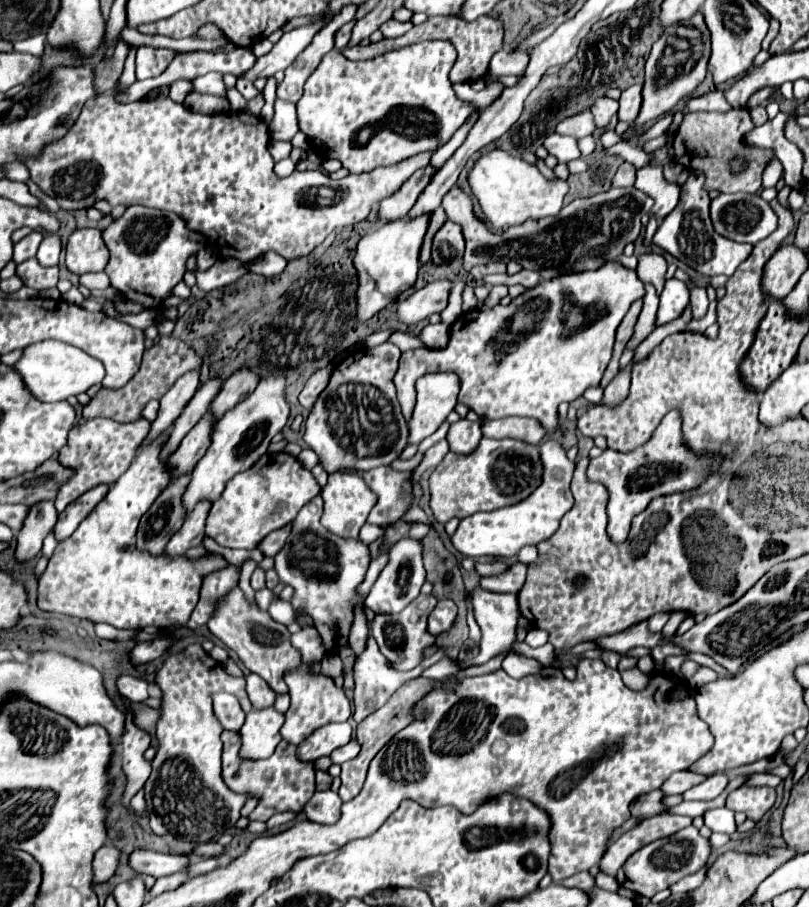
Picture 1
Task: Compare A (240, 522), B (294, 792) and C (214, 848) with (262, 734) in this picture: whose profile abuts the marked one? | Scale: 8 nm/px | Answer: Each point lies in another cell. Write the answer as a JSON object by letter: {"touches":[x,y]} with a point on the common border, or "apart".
{"A":"apart","B":{"touches":[251,758]},"C":"apart"}

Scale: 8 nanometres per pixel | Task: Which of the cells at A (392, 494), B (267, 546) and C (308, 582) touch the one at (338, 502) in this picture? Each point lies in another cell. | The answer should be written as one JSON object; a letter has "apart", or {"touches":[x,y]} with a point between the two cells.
{"A":{"touches":[371,491]},"B":"apart","C":{"touches":[328,529]}}

